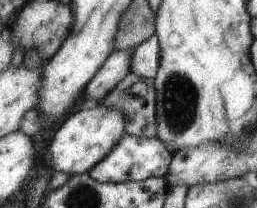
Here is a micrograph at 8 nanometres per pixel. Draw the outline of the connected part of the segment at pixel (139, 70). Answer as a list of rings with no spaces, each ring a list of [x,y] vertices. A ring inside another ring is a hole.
[[[155,34],[133,48],[129,59],[129,71],[137,77],[151,78],[158,72],[161,50]]]

